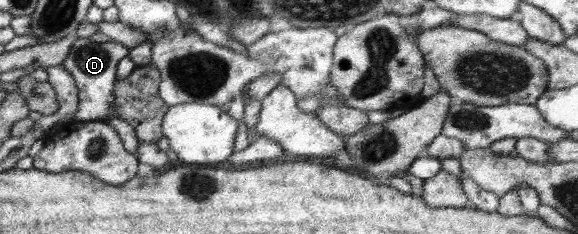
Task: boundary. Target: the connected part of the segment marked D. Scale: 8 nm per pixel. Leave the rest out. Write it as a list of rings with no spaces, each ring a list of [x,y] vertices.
[[[76,38],[69,49],[69,55],[63,61],[63,68],[73,77],[77,87],[79,108],[74,119],[79,122],[103,120],[111,125],[119,134],[123,147],[130,153],[136,154],[139,144],[135,129],[121,118],[111,117],[111,106],[114,100],[113,89],[118,81],[116,70],[119,61],[129,54],[129,48],[117,41],[96,42],[87,38]]]

